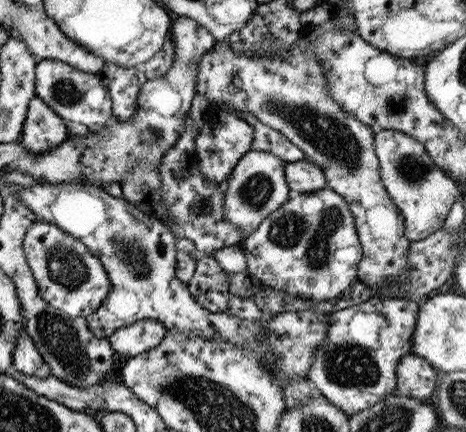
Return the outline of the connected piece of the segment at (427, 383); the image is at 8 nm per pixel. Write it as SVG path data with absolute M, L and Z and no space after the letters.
M409 354L397 364L396 390L402 396L424 402L436 389L439 377L440 374L423 358Z

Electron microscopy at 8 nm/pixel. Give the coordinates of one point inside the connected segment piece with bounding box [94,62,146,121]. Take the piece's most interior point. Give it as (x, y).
(122, 83)

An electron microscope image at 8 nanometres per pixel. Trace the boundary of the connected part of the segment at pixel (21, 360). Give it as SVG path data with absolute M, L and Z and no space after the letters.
M24 326L19 328L19 336L13 346L13 370L21 375L34 376L37 379L47 379L50 375L48 365L37 352L33 341L29 338Z

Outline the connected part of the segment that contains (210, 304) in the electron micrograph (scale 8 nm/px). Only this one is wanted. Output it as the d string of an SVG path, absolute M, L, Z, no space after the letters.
M201 255L195 263L194 273L186 282L189 294L212 313L226 312L229 282L213 256Z

